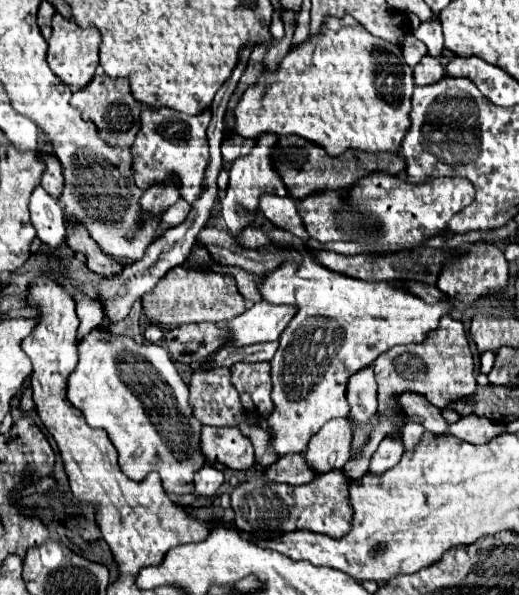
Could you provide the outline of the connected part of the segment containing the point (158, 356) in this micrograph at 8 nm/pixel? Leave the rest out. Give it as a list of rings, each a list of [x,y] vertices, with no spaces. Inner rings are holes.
[[[94,327],[78,341],[78,365],[68,377],[68,399],[78,407],[90,427],[108,431],[112,445],[120,459],[120,469],[134,481],[144,479],[150,471],[158,471],[162,487],[168,495],[184,495],[194,491],[194,471],[206,463],[202,451],[198,451],[198,435],[202,423],[192,417],[188,403],[188,387],[178,375],[168,351],[154,343],[138,345],[132,337],[114,335],[104,327]]]

